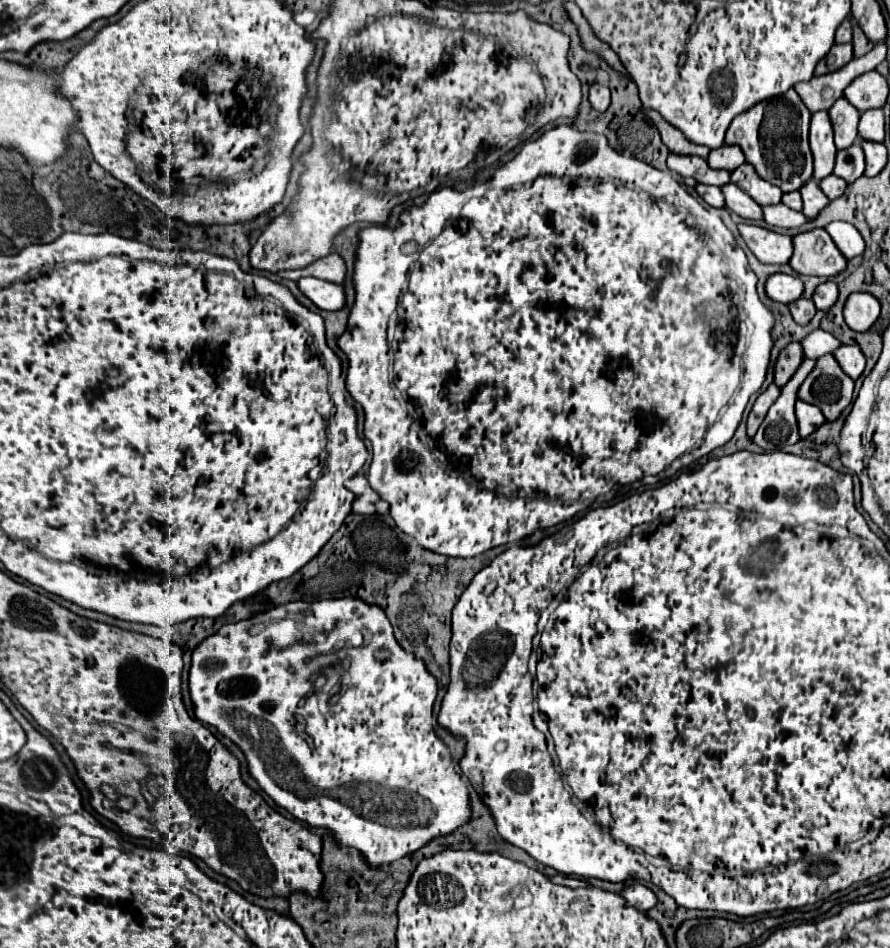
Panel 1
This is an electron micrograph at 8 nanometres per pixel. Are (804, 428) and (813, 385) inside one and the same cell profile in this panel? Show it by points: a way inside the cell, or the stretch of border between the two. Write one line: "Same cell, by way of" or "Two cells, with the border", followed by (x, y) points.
Two cells, with the border (798, 398), (801, 399), (801, 401), (805, 401), (805, 403), (810, 403), (811, 405), (817, 406), (823, 412), (823, 415), (826, 417), (826, 420)

